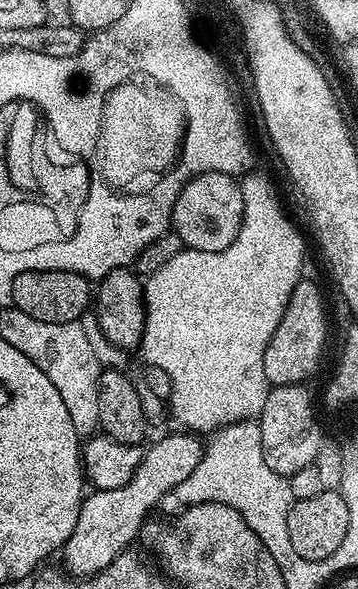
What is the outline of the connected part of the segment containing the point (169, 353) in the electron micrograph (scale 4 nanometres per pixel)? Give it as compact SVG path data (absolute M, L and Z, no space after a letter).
M250 173L241 178L240 184L244 219L234 242L224 247L224 251L196 251L183 247L180 255L175 255L144 281L145 325L140 353L147 366L160 368L171 379L168 406L182 424L179 426L198 435L259 416L268 392L264 351L288 307L292 291L304 277L302 260L306 257L306 245L297 227L286 218L269 175Z

